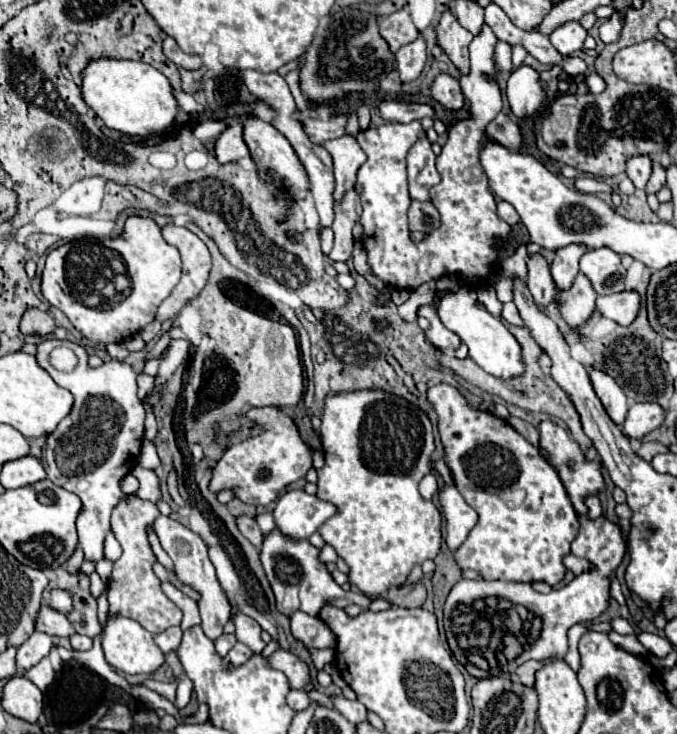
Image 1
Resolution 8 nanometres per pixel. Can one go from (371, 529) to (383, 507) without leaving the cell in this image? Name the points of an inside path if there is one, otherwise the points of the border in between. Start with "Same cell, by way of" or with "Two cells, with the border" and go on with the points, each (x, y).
Same cell, by way of (385, 522)

